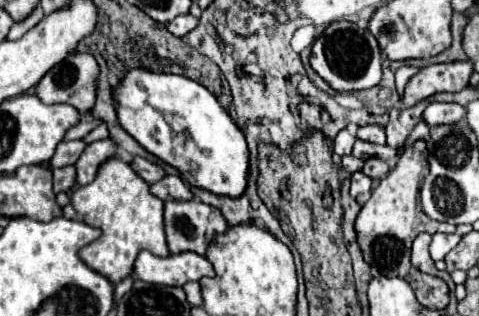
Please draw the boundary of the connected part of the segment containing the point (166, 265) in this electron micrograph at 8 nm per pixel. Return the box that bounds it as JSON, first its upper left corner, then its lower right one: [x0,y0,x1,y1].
[134,251,214,287]

